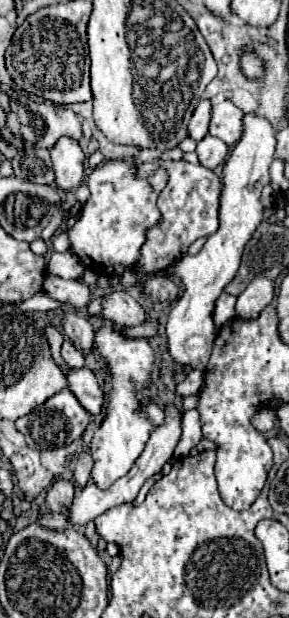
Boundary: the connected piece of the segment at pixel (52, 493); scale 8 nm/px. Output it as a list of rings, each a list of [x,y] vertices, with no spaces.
[[[60,478],[50,486],[46,494],[46,504],[52,512],[66,512],[72,498],[74,498],[74,482]]]

